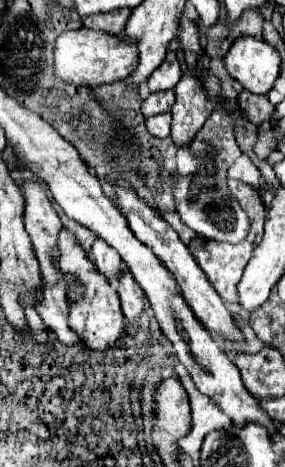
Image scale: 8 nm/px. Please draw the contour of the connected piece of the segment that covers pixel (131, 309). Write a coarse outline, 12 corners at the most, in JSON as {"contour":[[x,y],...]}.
{"contour":[[127,270],[117,282],[125,318],[143,312],[145,294]]}

